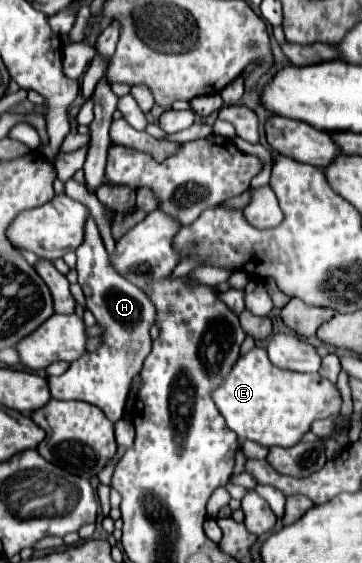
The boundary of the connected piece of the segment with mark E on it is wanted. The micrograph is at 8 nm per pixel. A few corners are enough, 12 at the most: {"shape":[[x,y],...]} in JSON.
{"shape":[[261,346],[213,400],[239,440],[299,444],[337,416],[337,384]]}

